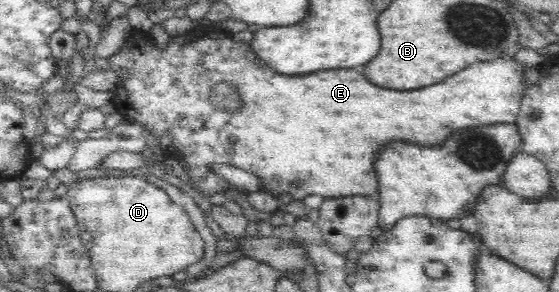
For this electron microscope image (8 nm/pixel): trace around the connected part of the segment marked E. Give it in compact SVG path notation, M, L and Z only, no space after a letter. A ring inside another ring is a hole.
M203 28L201 30L189 30L189 32L183 35L173 36L169 40L168 50L159 51L153 40L148 36L147 33L139 30L131 31L131 35L125 40L125 45L122 46L113 54L113 56L107 58L109 61L110 68L119 75L124 73L125 80L120 81L119 84L114 88L113 105L116 107L116 111L121 114L124 120L129 120L144 126L150 130L150 134L153 134L155 138L168 138L170 146L172 146L171 153L172 158L177 158L180 162L185 164L187 168L187 178L193 186L194 192L203 194L203 196L215 196L219 192L225 192L231 188L231 182L222 178L218 172L214 170L214 165L229 165L235 166L245 172L249 172L255 176L258 187L270 194L271 196L281 196L281 194L289 194L292 200L302 200L309 194L317 194L317 196L323 196L323 198L339 198L345 196L367 196L379 201L379 184L377 170L375 170L375 162L377 162L377 156L379 152L383 150L383 146L387 146L389 142L395 142L395 140L407 140L413 144L419 144L419 146L439 146L443 144L451 134L459 132L459 130L469 130L469 128L481 128L481 126L497 126L497 124L516 124L517 116L520 112L521 98L525 95L527 90L527 80L525 80L525 64L517 62L515 58L495 58L493 60L485 62L477 62L473 66L467 66L465 70L445 78L445 82L439 82L437 86L427 86L425 90L407 90L407 92L399 92L399 90L385 90L385 88L379 88L379 86L373 86L361 72L357 70L329 70L321 71L319 73L309 73L309 78L289 78L283 77L275 71L269 69L265 64L261 63L257 56L253 53L249 43L242 43L233 40L233 34L221 36L219 32L217 34L207 34ZM219 83L231 83L237 85L240 91L240 98L242 98L241 110L236 114L221 113L215 111L211 104L208 103L208 92L212 86Z

